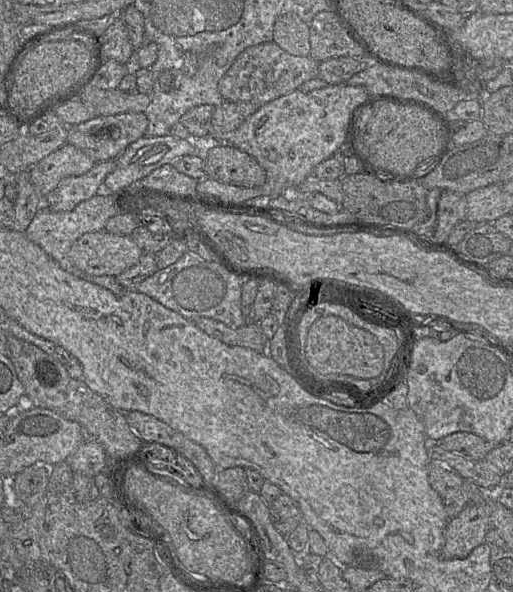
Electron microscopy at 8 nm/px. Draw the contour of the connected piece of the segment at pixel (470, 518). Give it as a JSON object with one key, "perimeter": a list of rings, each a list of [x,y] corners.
{"perimeter":[[[486,500],[480,505],[466,505],[457,516],[448,521],[440,557],[446,560],[466,558],[484,543],[490,527]]]}

